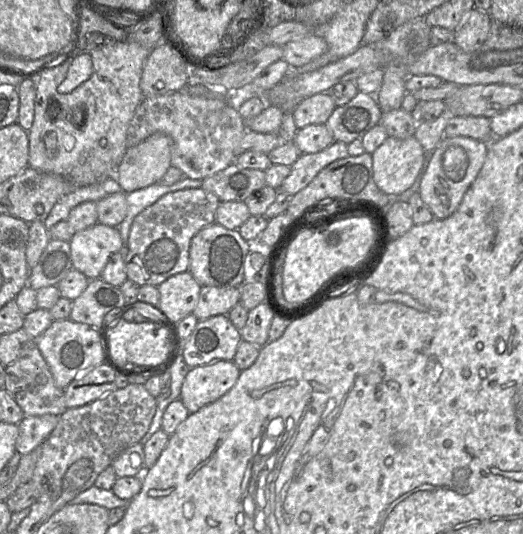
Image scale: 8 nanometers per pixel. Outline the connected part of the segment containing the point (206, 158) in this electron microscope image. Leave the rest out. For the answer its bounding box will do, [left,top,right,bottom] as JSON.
[127,90,246,180]

